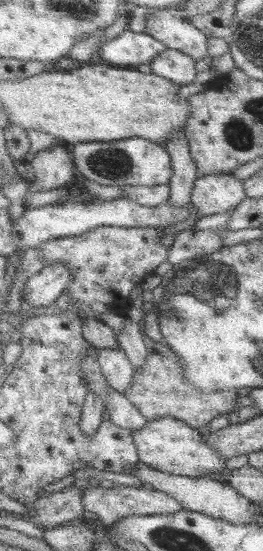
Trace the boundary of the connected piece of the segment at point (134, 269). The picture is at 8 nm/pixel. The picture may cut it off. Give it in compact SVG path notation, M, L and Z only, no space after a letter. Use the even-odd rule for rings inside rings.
M98 227L85 235L49 240L38 249L43 253L47 266L65 263L71 269L68 292L72 299L69 302L79 304L81 318L97 318L103 312L111 311L109 305L126 316L124 310L131 303L129 293L139 285L147 287L147 279L163 263L170 261L170 247L163 243L165 228Z

